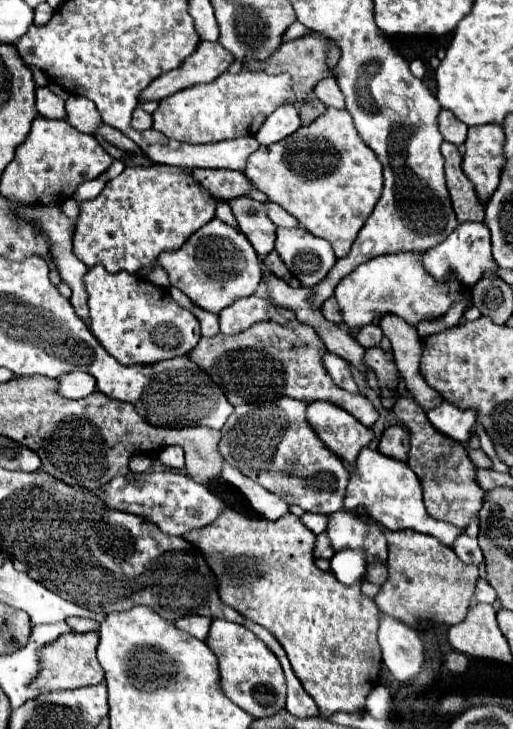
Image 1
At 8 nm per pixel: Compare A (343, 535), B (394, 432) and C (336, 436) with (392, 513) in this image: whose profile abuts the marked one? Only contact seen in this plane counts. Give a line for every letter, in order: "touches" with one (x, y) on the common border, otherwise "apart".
A: touches (373, 520)
B: touches (390, 456)
C: touches (358, 454)

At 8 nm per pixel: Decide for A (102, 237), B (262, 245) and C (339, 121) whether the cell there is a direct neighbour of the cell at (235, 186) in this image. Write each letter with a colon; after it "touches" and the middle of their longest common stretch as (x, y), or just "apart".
A: touches (204, 186)
B: touches (236, 196)
C: touches (249, 179)

